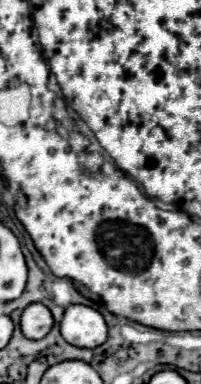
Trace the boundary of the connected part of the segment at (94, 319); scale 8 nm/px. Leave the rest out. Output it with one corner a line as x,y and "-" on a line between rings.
70,305
60,325
62,337
74,347
98,347
108,337
104,317
86,305

